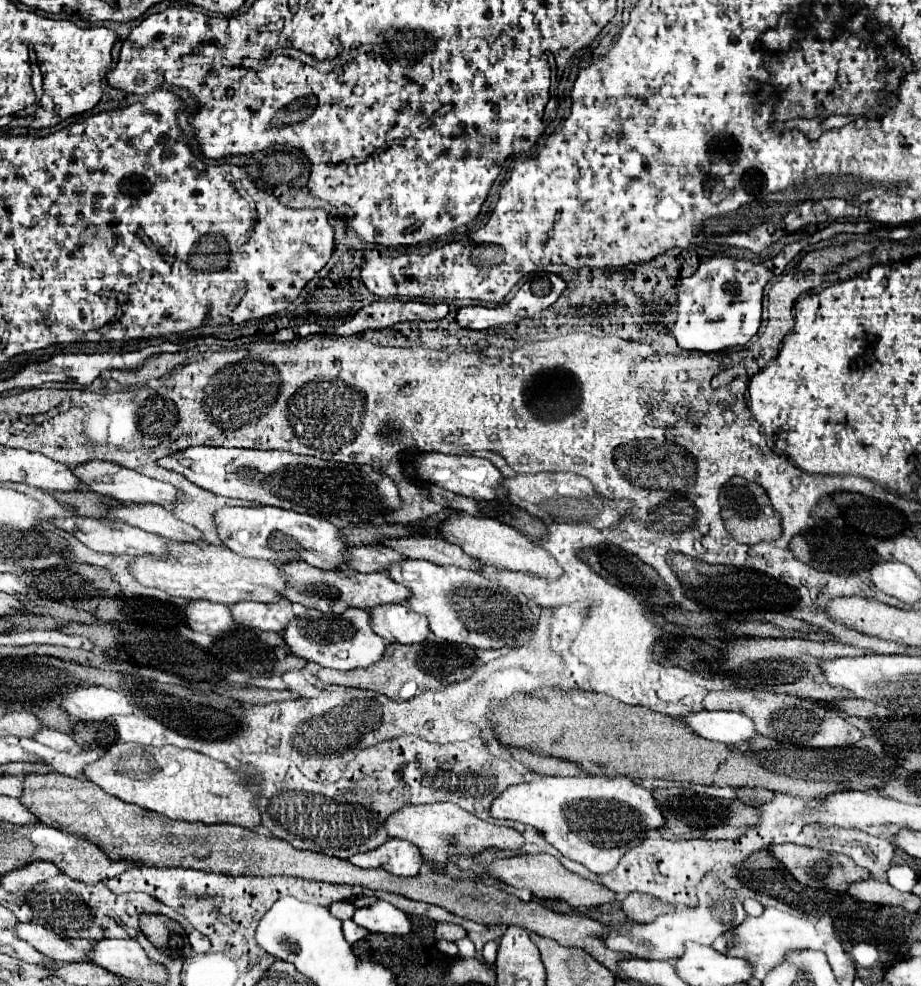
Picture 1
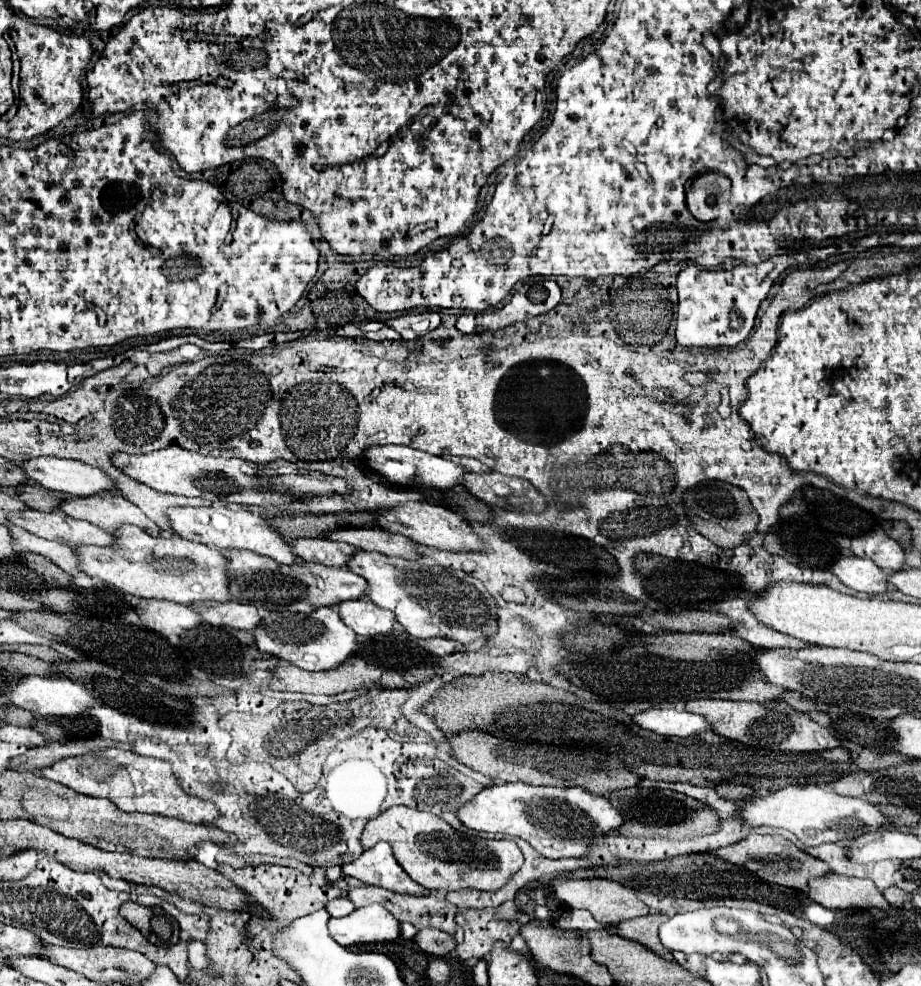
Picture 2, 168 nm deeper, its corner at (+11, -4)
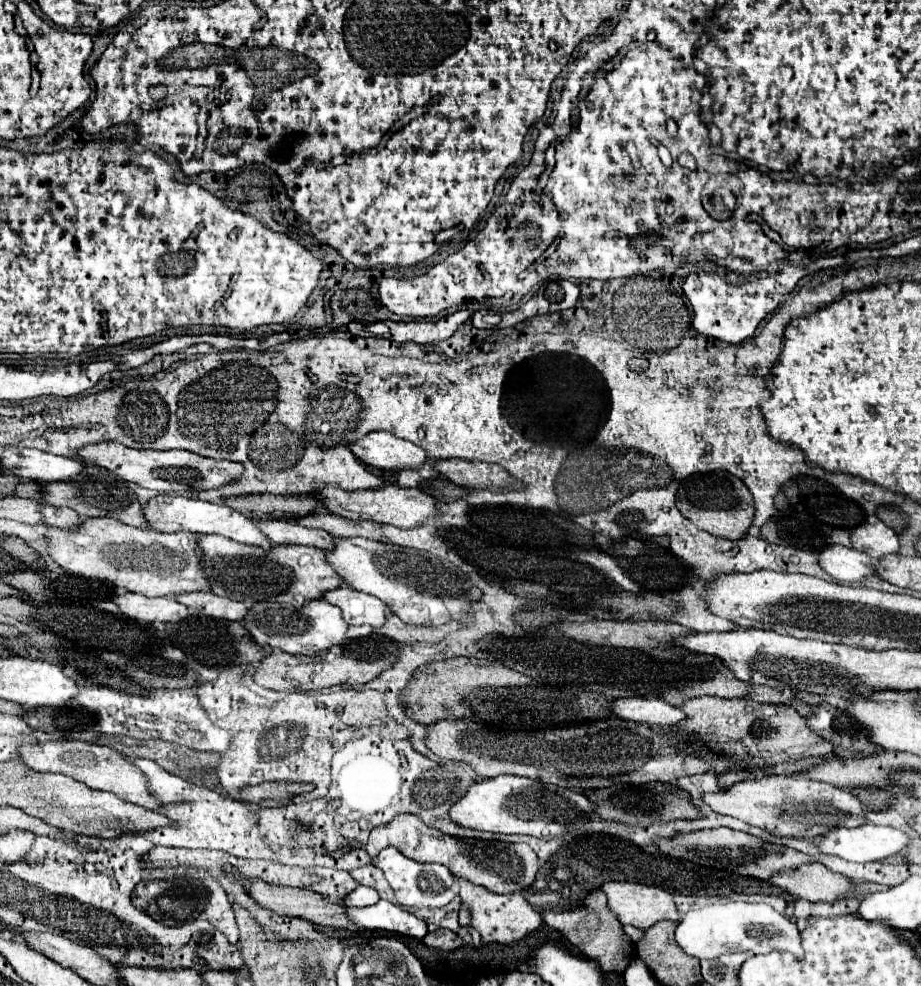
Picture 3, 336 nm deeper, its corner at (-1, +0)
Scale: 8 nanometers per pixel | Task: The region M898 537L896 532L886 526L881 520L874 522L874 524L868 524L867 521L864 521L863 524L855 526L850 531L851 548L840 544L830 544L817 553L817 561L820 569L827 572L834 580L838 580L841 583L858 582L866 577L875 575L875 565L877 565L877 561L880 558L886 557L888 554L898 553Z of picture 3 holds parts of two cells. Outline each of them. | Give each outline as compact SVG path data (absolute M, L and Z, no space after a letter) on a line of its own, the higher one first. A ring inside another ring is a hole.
M874 522L855 526L850 531L850 542L854 550L868 554L874 561L886 557L888 554L897 554L899 550L899 536L892 528L882 522Z
M830 544L817 553L817 561L821 570L827 572L838 582L858 582L875 575L877 561L868 554L847 548L840 544Z

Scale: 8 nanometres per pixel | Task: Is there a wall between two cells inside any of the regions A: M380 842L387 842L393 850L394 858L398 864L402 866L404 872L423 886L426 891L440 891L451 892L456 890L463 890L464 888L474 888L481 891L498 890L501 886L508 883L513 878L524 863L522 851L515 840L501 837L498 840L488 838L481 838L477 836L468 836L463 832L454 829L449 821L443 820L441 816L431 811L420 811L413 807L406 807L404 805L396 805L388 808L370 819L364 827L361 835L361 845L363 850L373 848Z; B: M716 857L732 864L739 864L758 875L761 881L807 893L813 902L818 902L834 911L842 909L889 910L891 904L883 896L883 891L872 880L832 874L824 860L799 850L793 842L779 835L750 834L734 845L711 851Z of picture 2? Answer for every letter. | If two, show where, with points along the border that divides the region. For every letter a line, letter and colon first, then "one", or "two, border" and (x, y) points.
A: one
B: two, border (831, 873), (815, 877), (808, 884), (807, 892)

